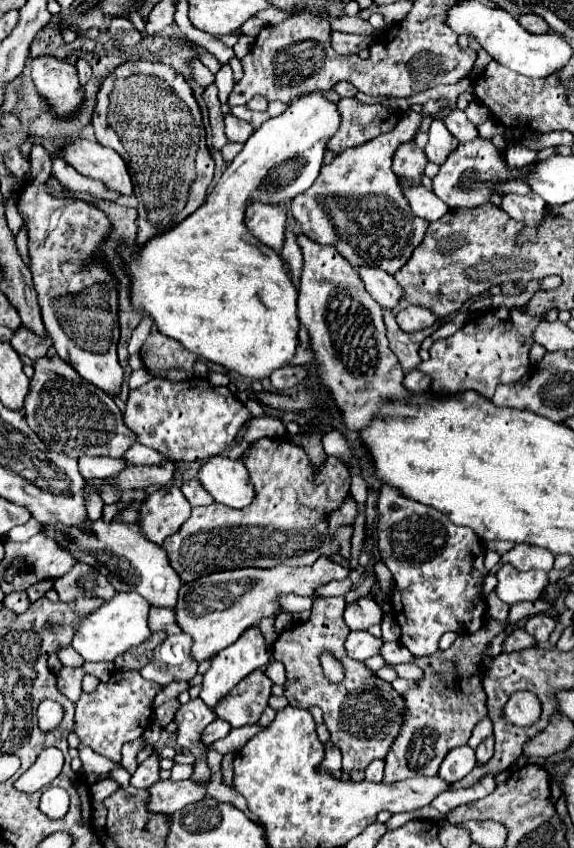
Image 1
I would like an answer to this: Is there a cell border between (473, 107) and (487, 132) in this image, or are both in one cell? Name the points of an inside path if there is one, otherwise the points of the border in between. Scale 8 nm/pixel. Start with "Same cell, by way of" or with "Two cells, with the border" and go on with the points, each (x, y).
Two cells, with the border (477, 126), (482, 125), (491, 117)

